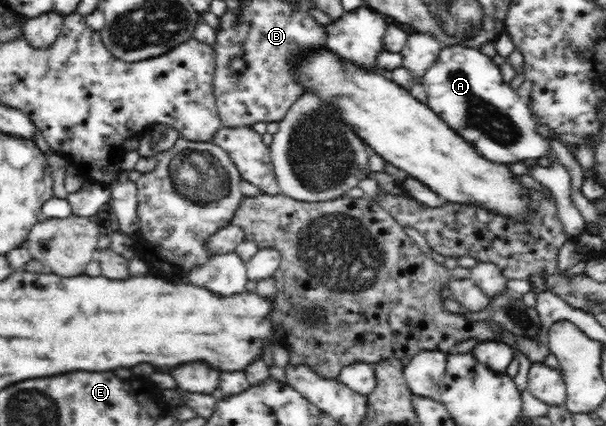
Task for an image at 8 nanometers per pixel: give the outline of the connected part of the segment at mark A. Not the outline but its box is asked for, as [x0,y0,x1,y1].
[423,44,557,165]

